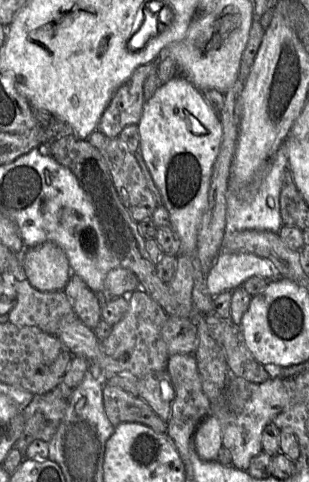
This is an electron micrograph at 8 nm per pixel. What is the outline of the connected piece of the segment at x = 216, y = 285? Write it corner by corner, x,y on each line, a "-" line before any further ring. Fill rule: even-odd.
221,251
207,275
207,289
212,297
223,291
233,291
252,276
274,279
280,276
268,259
246,252

